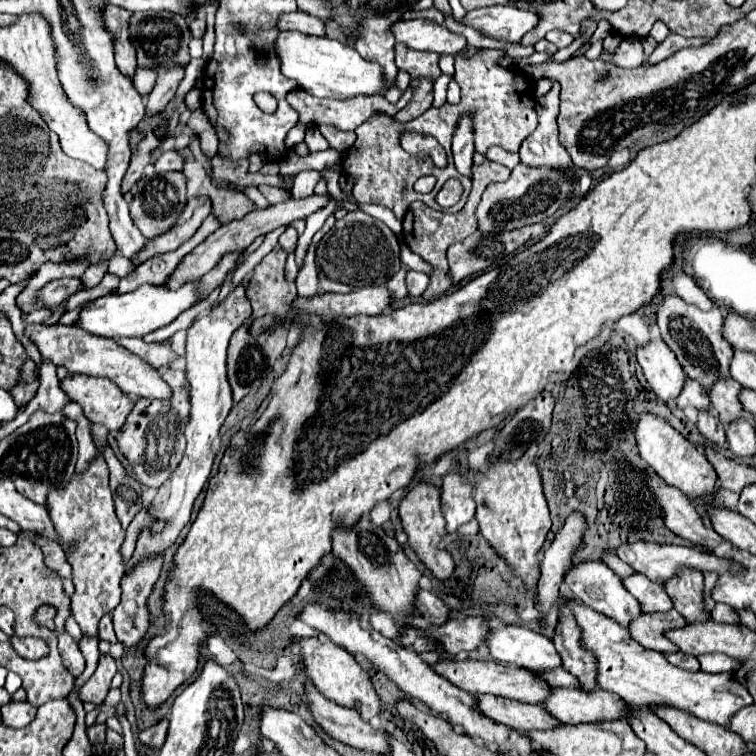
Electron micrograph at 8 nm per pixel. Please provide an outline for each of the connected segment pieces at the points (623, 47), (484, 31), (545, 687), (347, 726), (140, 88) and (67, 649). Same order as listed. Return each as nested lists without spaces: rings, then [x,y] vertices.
[[[623,39],[613,57],[609,57],[607,53],[601,53],[601,59],[603,59],[603,61],[613,61],[613,63],[617,63],[619,67],[625,67],[625,69],[635,69],[635,67],[639,67],[639,65],[643,63],[643,59],[645,59],[645,55],[643,55],[643,45],[641,45],[639,39]]]
[[[485,7],[467,11],[459,23],[475,29],[483,37],[517,43],[537,21],[539,17],[535,13],[525,13],[515,7]]]
[[[443,659],[433,665],[437,673],[441,673],[445,679],[449,679],[453,685],[469,691],[471,695],[491,693],[505,699],[515,699],[521,703],[535,703],[543,705],[545,699],[551,695],[551,685],[545,683],[539,675],[523,669],[523,667],[509,667],[497,661],[455,661],[455,659]]]
[[[305,683],[305,689],[307,689],[307,699],[309,699],[315,721],[333,739],[343,741],[357,749],[373,751],[373,753],[387,751],[391,739],[383,731],[373,729],[367,721],[363,721],[357,711],[339,707],[337,703],[323,699],[323,695],[319,695],[319,691],[315,691],[315,687],[311,687],[311,683]]]
[[[137,67],[137,73],[135,73],[135,79],[133,79],[133,85],[135,85],[135,89],[137,89],[139,95],[147,97],[147,95],[151,93],[153,85],[155,85],[155,79],[157,79],[155,71],[143,71],[141,67]]]
[[[69,633],[59,635],[59,653],[61,653],[61,659],[63,659],[67,671],[69,671],[73,677],[79,675],[79,671],[83,671],[85,659],[83,659],[77,643],[71,639]]]

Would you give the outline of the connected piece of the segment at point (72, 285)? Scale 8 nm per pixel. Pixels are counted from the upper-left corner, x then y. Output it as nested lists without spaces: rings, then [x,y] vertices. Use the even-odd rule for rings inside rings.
[[[63,277],[63,279],[53,279],[49,281],[43,289],[37,293],[37,301],[45,309],[57,307],[63,299],[67,299],[73,293],[79,293],[83,289],[83,281],[79,277]]]

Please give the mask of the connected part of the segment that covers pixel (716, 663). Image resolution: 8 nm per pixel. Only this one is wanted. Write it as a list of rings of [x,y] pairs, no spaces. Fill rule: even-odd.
[[[701,655],[699,657],[701,669],[707,673],[733,673],[737,663],[733,659],[727,659],[727,655]]]

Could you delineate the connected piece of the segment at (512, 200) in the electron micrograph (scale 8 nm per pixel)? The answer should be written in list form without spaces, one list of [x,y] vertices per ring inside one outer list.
[[[519,163],[505,183],[491,183],[485,189],[483,199],[475,211],[477,229],[481,233],[491,233],[497,227],[507,227],[507,231],[513,231],[519,227],[541,223],[547,217],[555,215],[565,205],[567,195],[571,195],[573,191],[571,183],[567,183],[567,179],[559,179],[559,175],[561,173],[557,171],[529,169]]]

